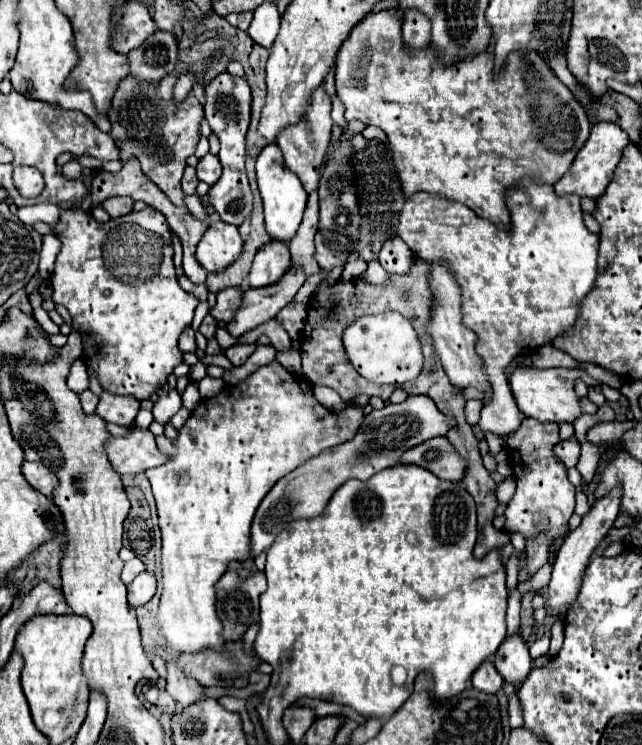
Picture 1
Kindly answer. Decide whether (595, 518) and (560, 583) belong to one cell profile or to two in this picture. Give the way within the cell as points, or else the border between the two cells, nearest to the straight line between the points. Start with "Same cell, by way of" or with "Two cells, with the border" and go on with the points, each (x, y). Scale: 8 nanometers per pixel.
Same cell, by way of (564, 580)

